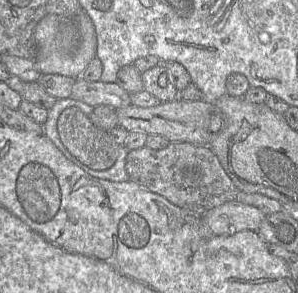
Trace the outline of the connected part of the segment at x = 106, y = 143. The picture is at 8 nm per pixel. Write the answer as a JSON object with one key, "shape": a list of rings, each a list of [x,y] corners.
{"shape":[[[76,106],[66,108],[59,116],[57,129],[61,141],[66,148],[82,163],[91,169],[103,171],[111,168],[118,156],[119,145],[110,133],[99,129],[81,109]]]}

